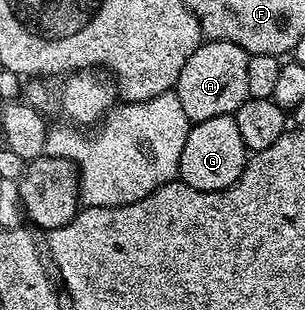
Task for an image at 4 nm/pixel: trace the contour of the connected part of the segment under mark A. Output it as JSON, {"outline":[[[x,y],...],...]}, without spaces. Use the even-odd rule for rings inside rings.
{"outline":[[[204,40],[181,67],[173,92],[181,99],[191,122],[232,116],[247,101],[249,91],[249,54],[237,43]]]}

